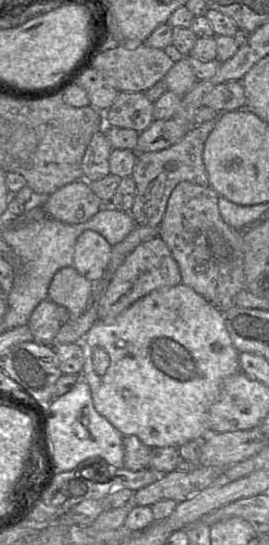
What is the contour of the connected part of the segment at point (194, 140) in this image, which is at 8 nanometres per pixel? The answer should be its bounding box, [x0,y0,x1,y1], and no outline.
[130,120,217,227]

